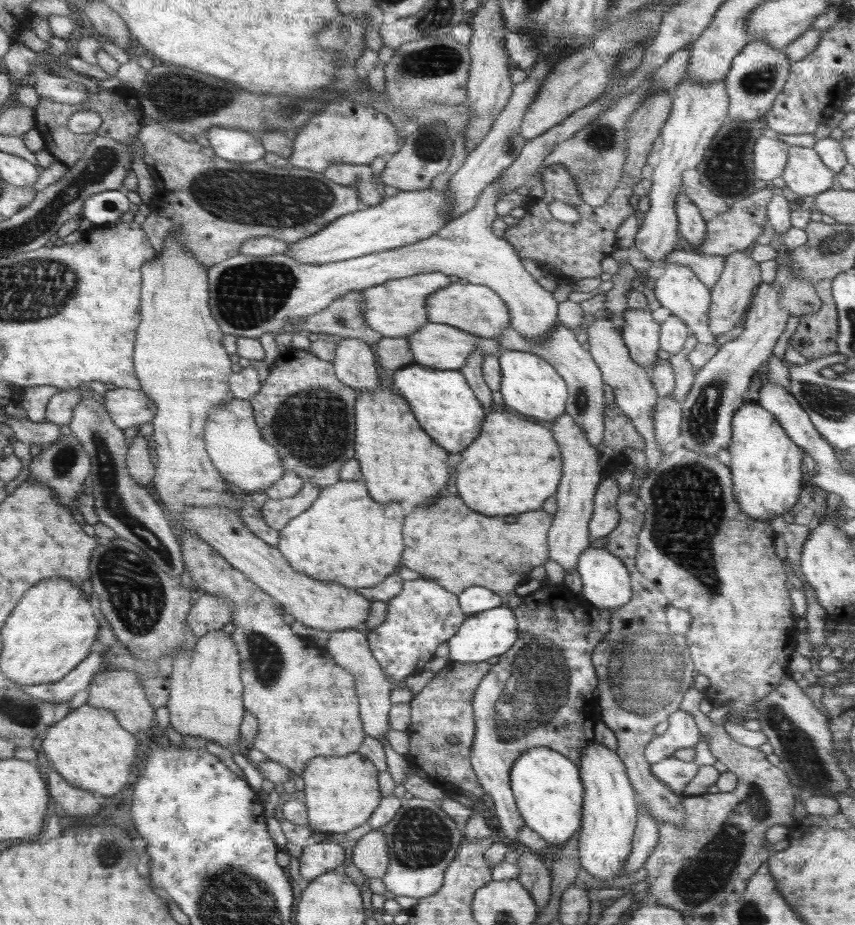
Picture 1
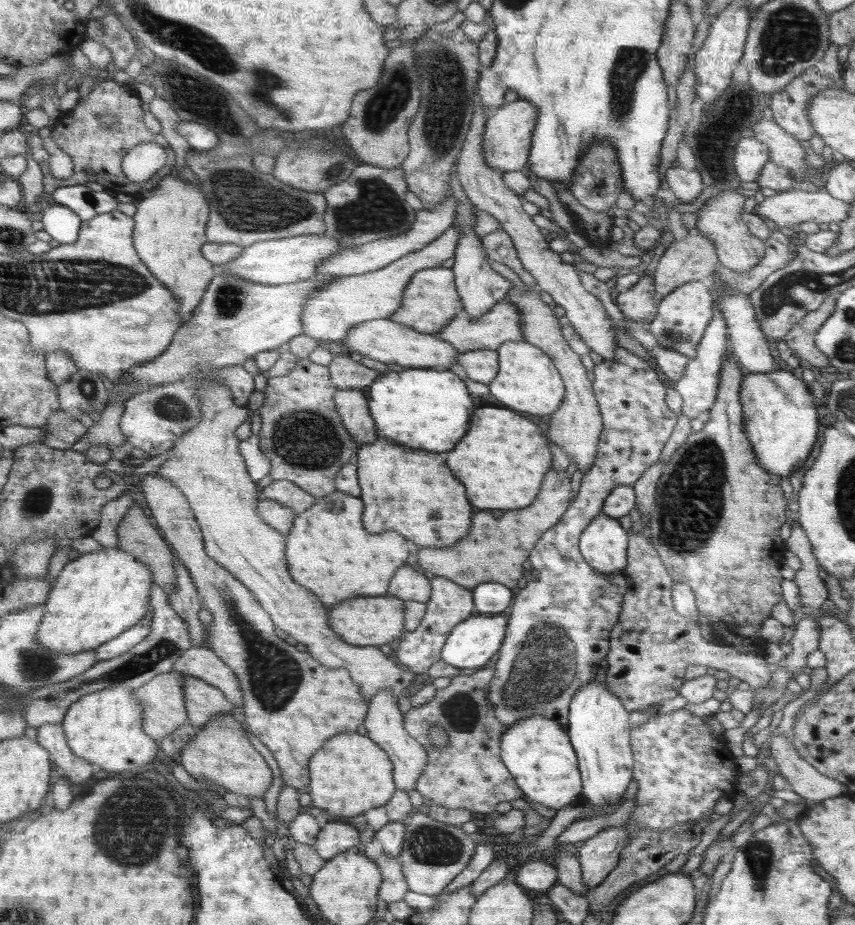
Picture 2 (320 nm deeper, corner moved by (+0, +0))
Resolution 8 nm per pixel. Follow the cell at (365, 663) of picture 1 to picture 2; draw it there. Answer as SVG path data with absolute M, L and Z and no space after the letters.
M384 689L370 700L369 717L366 718L365 728L368 737L377 742L389 756L393 764L393 778L397 789L410 793L416 789L417 781L426 770L426 763L428 763L426 754L429 753L429 749L423 747L422 743L412 735L406 734L405 724L402 724L402 712L398 710L398 704L394 698L396 696L392 695L390 689Z

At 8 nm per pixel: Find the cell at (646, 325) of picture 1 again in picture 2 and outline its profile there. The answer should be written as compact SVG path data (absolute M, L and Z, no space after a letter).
M644 275L640 282L631 290L620 293L615 304L622 311L622 314L632 322L638 322L645 328L656 316L657 305L653 299L653 278L651 275Z

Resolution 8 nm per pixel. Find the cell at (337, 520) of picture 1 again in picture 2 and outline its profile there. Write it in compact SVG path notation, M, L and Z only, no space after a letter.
M336 490L333 494L317 499L306 512L296 515L292 528L285 536L288 539L285 558L293 581L316 594L326 608L351 598L388 594L389 585L397 570L404 566L406 558L410 556L407 540L401 534L392 531L372 534L365 529L364 508L365 504L360 498Z

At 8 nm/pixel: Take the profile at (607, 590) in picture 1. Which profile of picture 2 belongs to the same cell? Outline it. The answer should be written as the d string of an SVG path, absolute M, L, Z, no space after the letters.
M601 512L581 533L580 549L594 570L622 574L627 566L628 541L627 530L620 521Z

